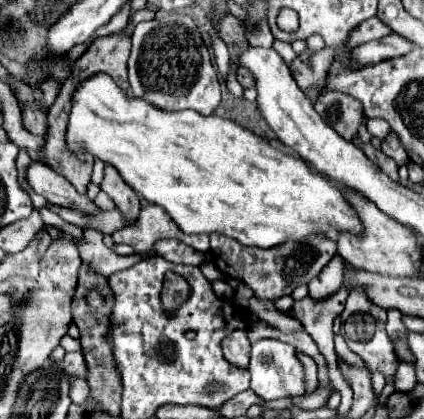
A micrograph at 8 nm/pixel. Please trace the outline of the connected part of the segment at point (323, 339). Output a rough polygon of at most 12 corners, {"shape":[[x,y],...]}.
{"shape":[[349,274],[323,300],[303,298],[293,314],[317,342],[331,386],[341,398],[351,386],[337,366],[333,320],[343,312]]}

